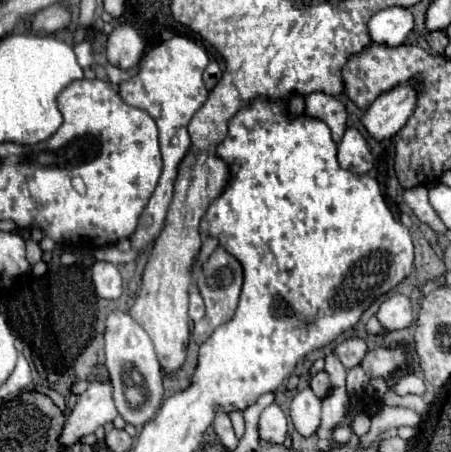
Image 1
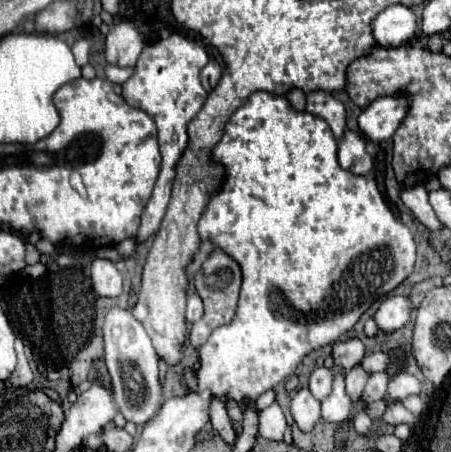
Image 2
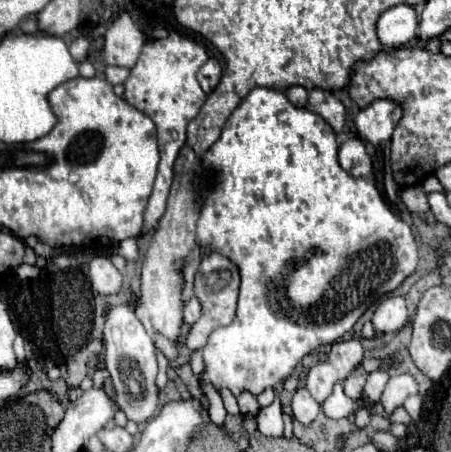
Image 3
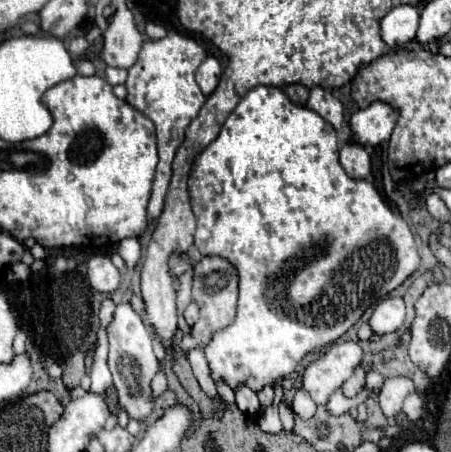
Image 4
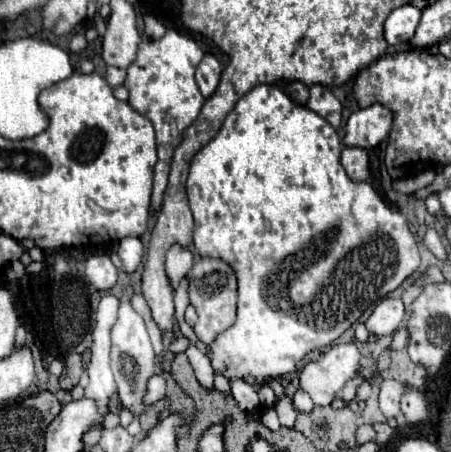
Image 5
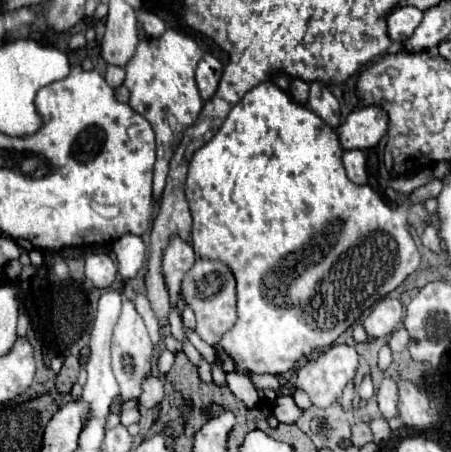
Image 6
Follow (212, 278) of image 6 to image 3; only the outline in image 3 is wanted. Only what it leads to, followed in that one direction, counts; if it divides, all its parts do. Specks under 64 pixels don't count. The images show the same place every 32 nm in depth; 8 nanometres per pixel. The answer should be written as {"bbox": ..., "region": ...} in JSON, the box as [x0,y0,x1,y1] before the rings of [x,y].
{"bbox":[186,252,240,350],"region":[[[212,252],[210,256],[206,256],[202,260],[200,274],[196,274],[196,282],[194,282],[194,296],[202,302],[202,318],[196,324],[192,324],[190,334],[186,336],[188,348],[192,348],[192,350],[202,348],[214,328],[226,326],[234,320],[236,302],[238,302],[238,288],[240,288],[240,272],[238,272],[238,266],[230,258],[226,258],[218,252]]]}

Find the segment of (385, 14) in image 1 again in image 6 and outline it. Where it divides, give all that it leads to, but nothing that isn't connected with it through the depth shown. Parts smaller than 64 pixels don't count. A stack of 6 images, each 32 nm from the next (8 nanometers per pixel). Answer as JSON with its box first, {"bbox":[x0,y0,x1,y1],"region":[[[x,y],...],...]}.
{"bbox":[386,6,422,42],"region":[[[414,6],[396,8],[388,16],[388,20],[386,20],[390,40],[392,42],[404,42],[404,40],[408,40],[414,34],[414,30],[420,24],[420,20],[422,20],[422,10],[418,10]]]}

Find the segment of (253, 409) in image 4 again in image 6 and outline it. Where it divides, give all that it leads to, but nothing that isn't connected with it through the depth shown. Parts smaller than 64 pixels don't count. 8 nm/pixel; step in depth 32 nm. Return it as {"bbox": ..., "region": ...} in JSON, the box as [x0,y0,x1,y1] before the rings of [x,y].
{"bbox":[226,372,260,408],"region":[[[230,372],[230,374],[226,374],[226,378],[228,378],[228,386],[230,386],[232,394],[234,394],[242,404],[246,404],[248,408],[258,406],[260,398],[258,398],[258,392],[256,392],[256,388],[254,388],[254,384],[250,382],[248,376]]]}

